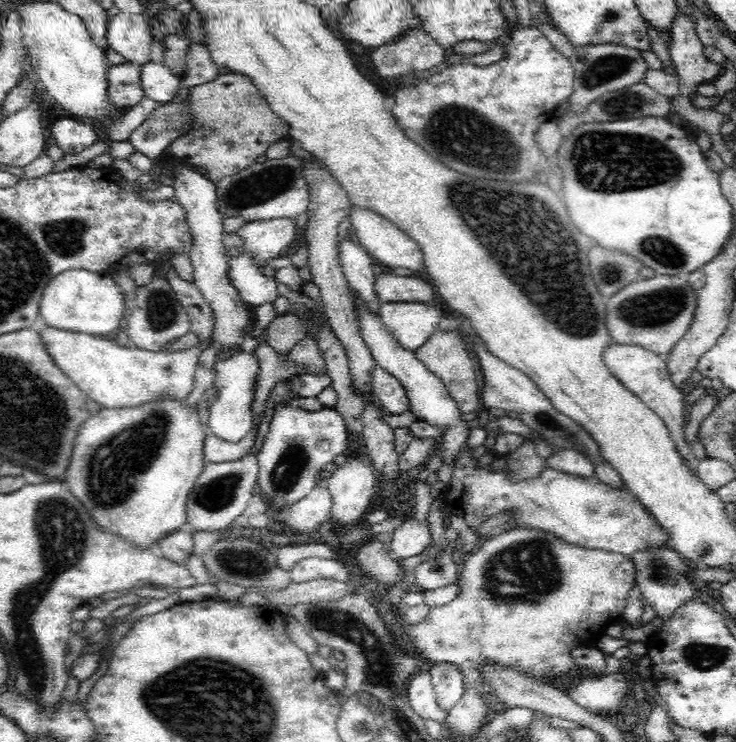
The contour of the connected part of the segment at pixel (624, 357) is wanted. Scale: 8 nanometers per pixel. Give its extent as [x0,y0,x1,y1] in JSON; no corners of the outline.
[603,341,699,473]

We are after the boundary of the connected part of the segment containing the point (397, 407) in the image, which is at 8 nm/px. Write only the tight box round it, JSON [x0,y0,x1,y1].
[371,364,409,415]

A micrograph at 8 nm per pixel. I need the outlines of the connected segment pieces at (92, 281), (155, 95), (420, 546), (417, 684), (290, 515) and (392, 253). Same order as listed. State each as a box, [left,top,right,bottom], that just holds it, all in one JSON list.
[[39,269,126,336],[139,61,181,104],[389,519,431,558],[405,670,446,724],[278,481,332,534],[345,206,423,274]]

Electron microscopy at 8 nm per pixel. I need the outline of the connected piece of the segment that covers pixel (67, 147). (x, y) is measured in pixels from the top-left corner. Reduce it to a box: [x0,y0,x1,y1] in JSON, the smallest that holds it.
[48,114,100,154]

